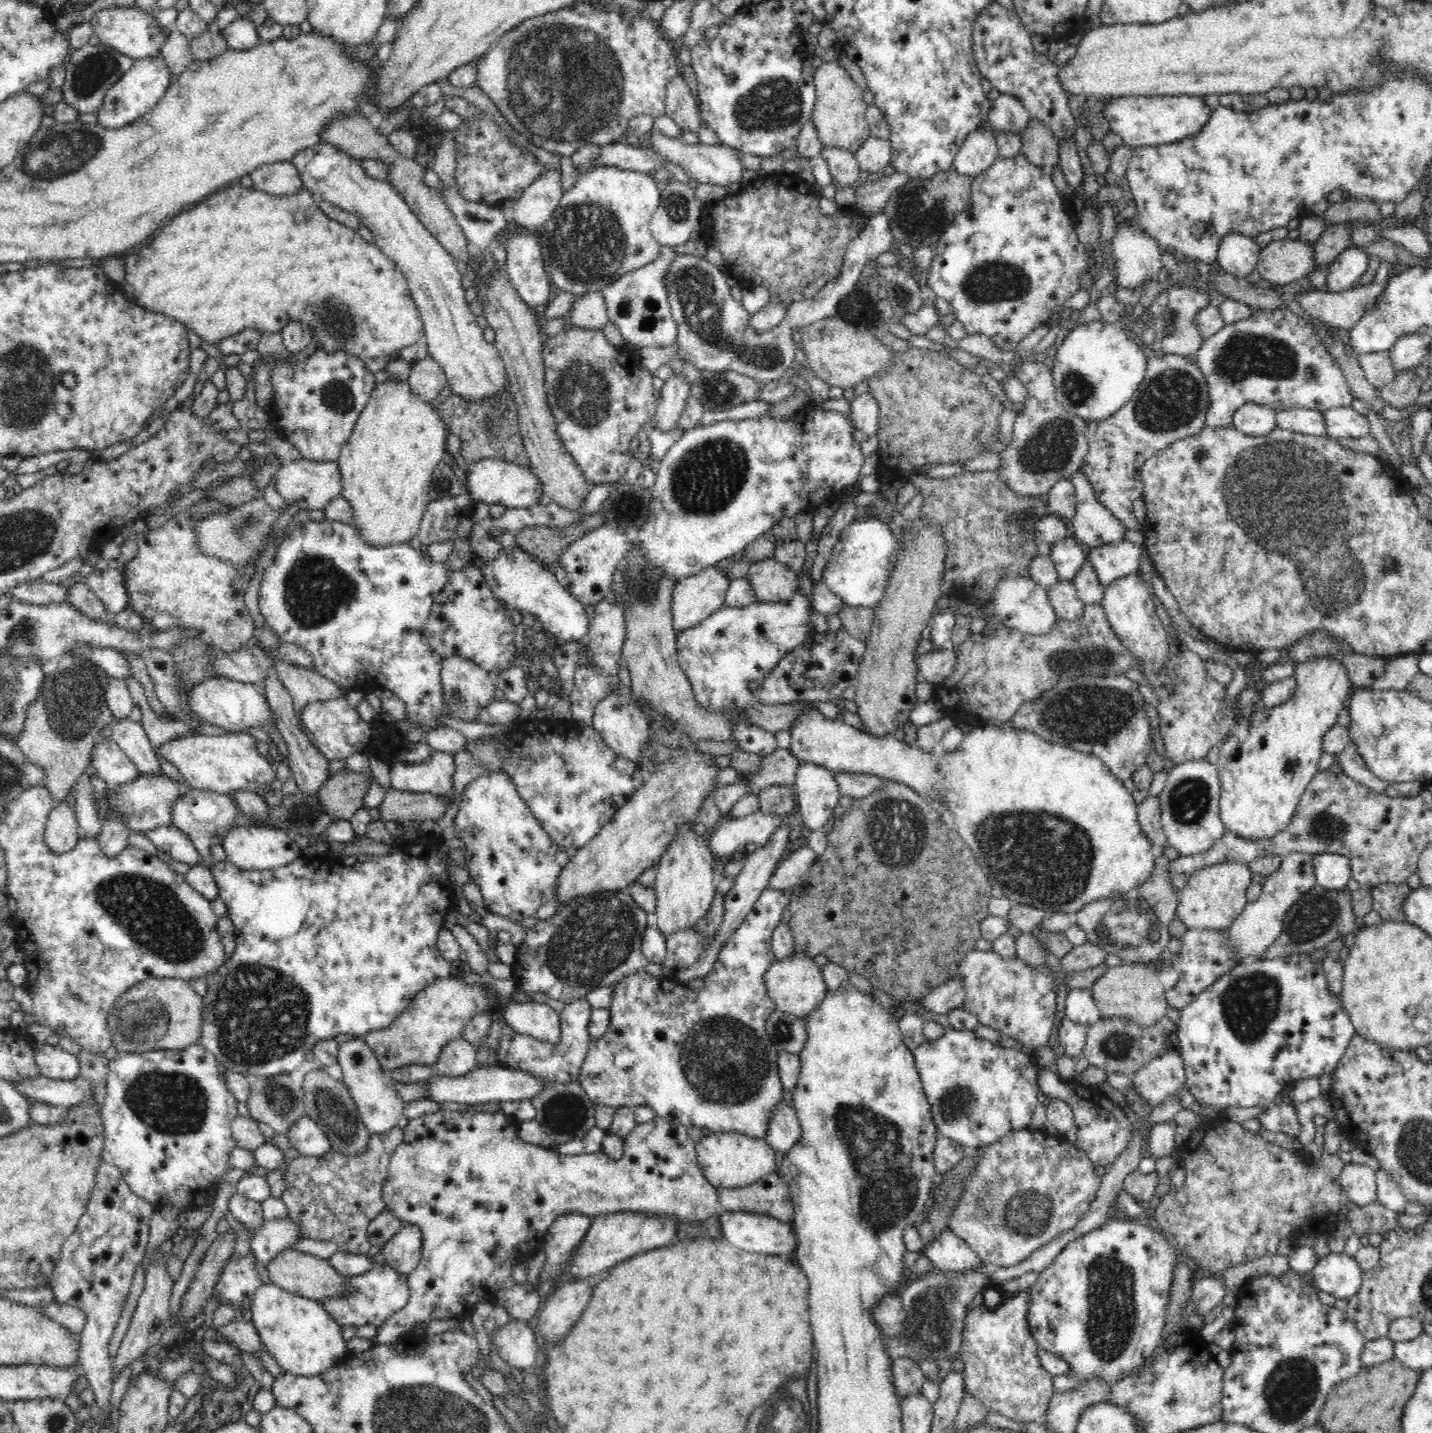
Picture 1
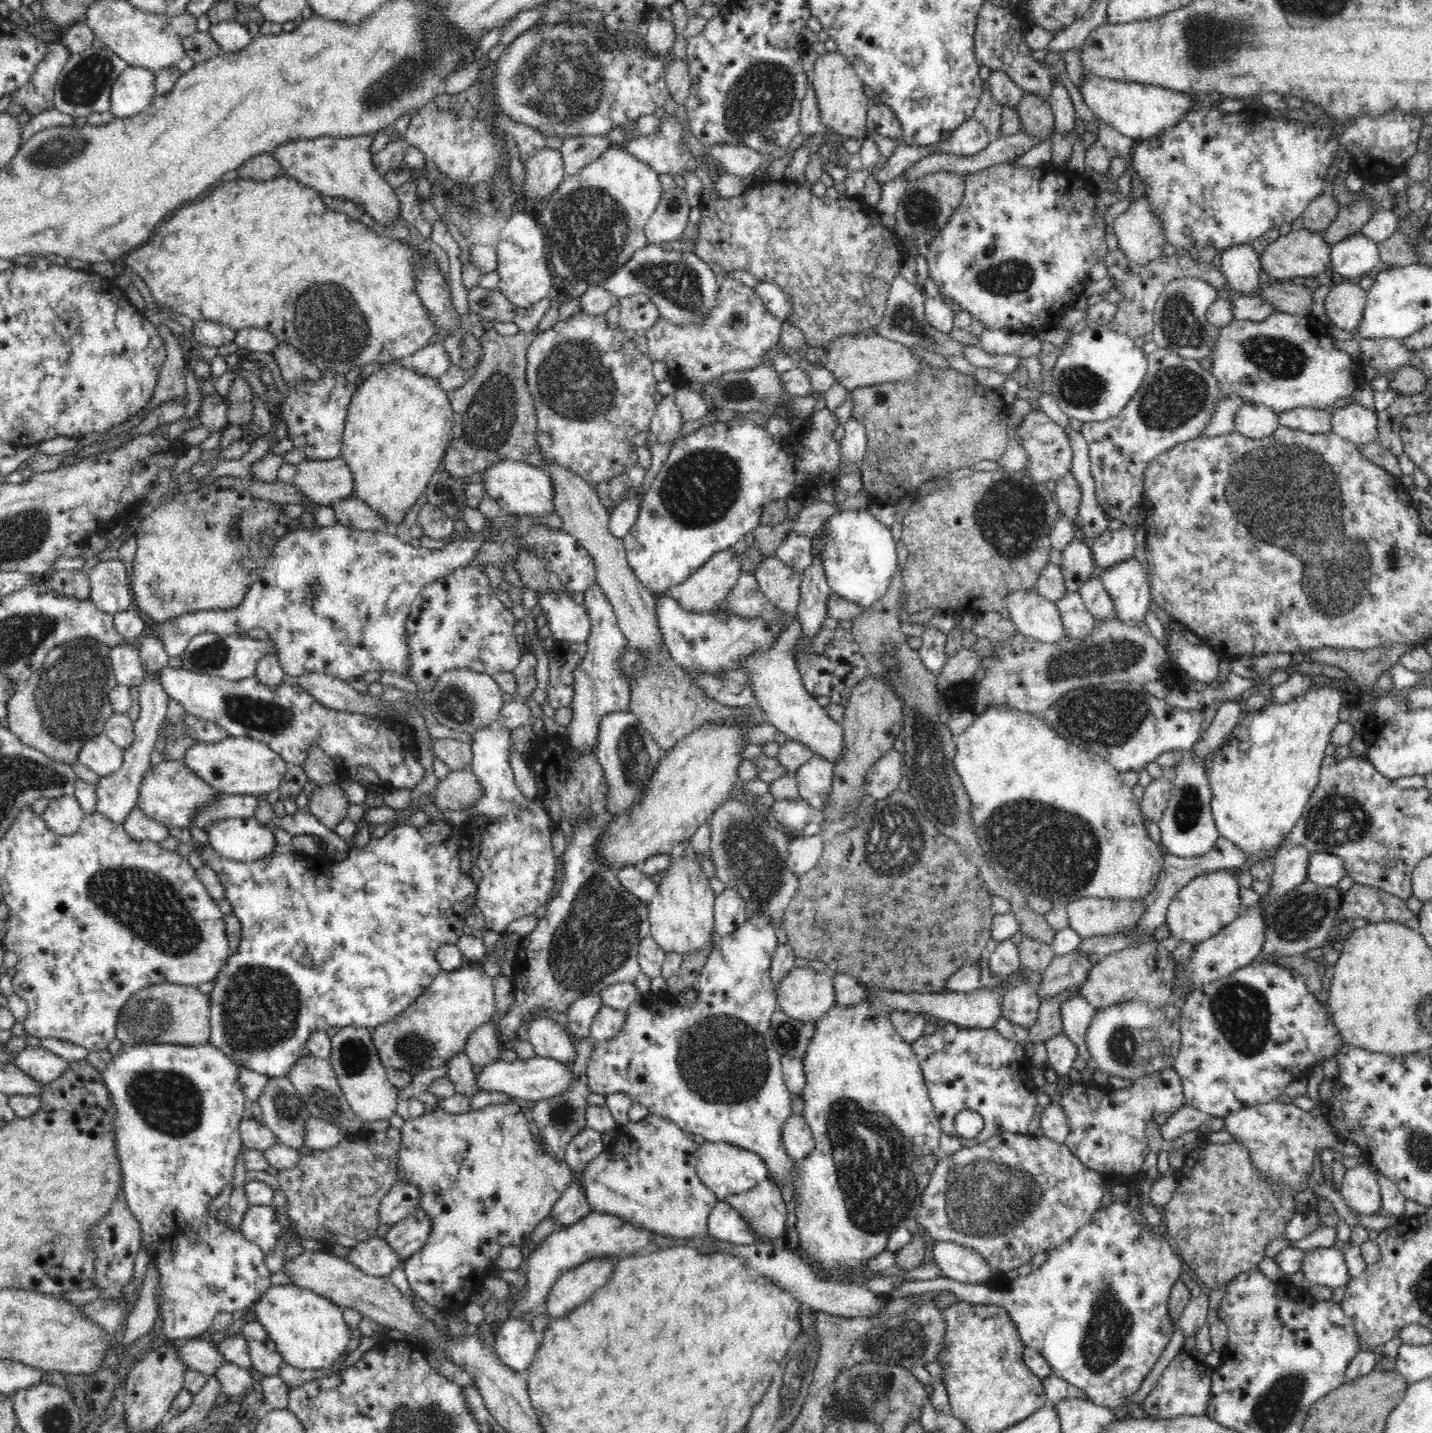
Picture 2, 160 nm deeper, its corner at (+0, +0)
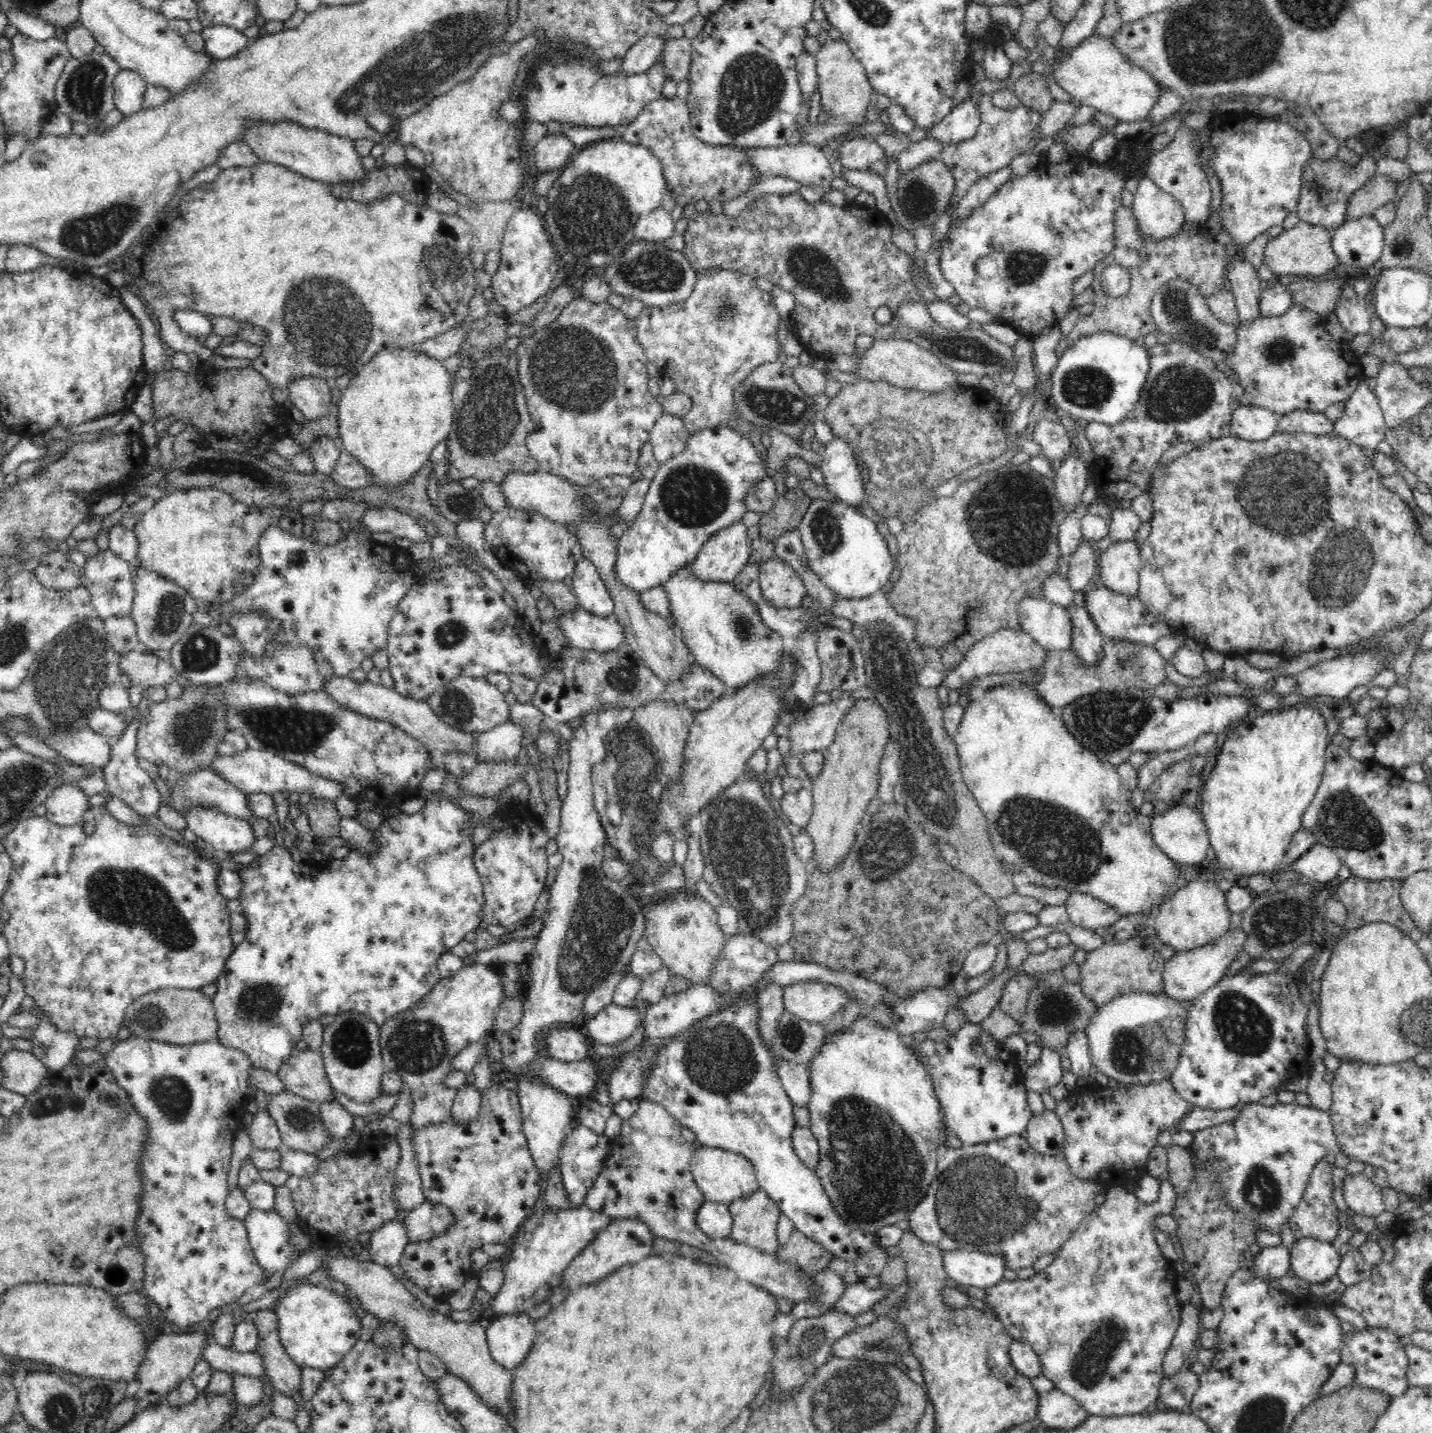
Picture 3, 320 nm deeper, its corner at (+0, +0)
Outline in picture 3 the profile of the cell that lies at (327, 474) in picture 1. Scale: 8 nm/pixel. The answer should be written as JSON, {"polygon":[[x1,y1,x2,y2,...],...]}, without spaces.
{"polygon":[[346,449,340,453,334,473,330,476,336,484,346,487,355,493,357,489,364,489,374,483,374,476,363,466,356,457]]}

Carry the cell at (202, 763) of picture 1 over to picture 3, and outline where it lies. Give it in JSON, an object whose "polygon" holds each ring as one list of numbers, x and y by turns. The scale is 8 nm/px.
{"polygon":[[246,748,242,753,237,753,234,756,218,756,210,768,247,795,256,793,272,795,274,792,286,790,289,793,300,792,311,794,311,798,325,798,333,801,340,798,344,792,341,784,322,778,320,775,284,759,284,757,264,750]]}

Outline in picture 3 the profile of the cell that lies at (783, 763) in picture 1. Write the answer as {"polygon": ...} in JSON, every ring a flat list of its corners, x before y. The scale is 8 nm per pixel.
{"polygon":[[843,695,830,704,813,705,791,726,790,754,801,756,812,750,826,751,836,738,839,724,856,704,856,698]]}

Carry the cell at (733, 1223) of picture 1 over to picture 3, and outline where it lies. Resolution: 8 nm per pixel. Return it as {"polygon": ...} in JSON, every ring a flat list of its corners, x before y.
{"polygon":[[708,1202,700,1205,696,1225,710,1238,726,1239,732,1229,732,1214,729,1204,723,1202]]}

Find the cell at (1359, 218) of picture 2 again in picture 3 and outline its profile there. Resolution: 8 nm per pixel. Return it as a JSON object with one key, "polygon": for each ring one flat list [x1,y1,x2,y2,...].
{"polygon":[[1374,172,1362,188,1353,194,1348,204,1347,220,1372,216,1381,205,1393,201,1396,182,1388,175]]}

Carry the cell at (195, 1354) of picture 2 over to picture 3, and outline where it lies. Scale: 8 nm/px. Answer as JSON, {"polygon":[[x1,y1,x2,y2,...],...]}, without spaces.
{"polygon":[[212,1337,206,1340,202,1359,210,1363,212,1370,220,1370,228,1373,239,1374,240,1376,263,1377,264,1363,262,1356,252,1352,238,1352,233,1348,220,1346]]}

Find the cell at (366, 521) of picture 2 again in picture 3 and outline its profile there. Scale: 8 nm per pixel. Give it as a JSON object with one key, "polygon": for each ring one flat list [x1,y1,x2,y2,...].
{"polygon":[[370,507,368,512,360,518,368,530,373,532,385,532,394,534,395,537,407,538,412,542,430,542,420,519,404,513,401,510,394,510,389,507]]}

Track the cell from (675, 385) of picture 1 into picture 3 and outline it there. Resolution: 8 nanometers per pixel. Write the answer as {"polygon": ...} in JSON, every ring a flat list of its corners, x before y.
{"polygon":[[663,412,650,431,649,442,652,445,654,461,662,466,664,462,678,456,686,448,690,435,682,417]]}

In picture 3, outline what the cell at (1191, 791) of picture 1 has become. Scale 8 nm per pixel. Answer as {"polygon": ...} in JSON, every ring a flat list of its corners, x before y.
{"polygon":[[1181,805,1169,809,1162,815,1153,815,1150,820,1153,841,1166,856,1177,863,1188,865,1206,862,1206,850,1210,848,1210,841,1206,823,1202,819,1202,813,1200,813,1198,806,1186,807,1186,805]]}

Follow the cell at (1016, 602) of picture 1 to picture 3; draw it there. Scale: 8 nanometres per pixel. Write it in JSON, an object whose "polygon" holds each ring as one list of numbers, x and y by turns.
{"polygon":[[1024,598,1018,604,1022,630,1047,651,1072,649,1072,617,1068,608,1046,598]]}

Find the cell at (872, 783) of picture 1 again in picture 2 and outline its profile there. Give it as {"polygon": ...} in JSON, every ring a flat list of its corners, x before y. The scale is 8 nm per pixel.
{"polygon":[[894,748,882,755,866,776,866,794,878,801,898,790,898,784,902,782,902,759,902,753]]}

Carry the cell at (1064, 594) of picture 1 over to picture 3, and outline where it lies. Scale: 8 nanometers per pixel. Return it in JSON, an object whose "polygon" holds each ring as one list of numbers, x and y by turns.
{"polygon":[[1080,597,1067,608,1072,617,1072,649,1092,669,1092,664,1102,660,1103,636]]}

